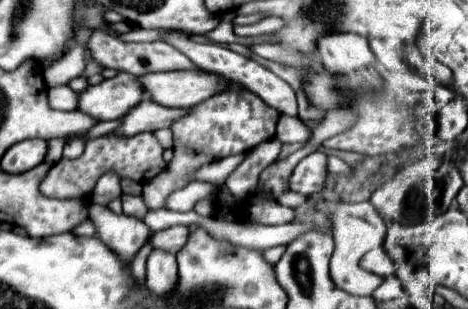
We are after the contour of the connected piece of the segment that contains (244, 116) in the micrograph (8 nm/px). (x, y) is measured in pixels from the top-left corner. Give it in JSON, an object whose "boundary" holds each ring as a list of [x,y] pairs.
{"boundary":[[[232,88],[216,94],[204,102],[200,102],[198,106],[194,106],[190,110],[190,114],[186,114],[184,118],[176,120],[176,124],[172,124],[172,132],[174,132],[174,158],[168,164],[168,168],[164,172],[160,172],[160,176],[148,180],[144,184],[144,200],[148,204],[150,210],[158,210],[164,208],[164,202],[168,198],[170,192],[184,188],[190,182],[190,176],[194,170],[198,170],[204,164],[210,164],[214,160],[222,160],[226,156],[232,154],[240,154],[240,152],[250,152],[252,148],[256,148],[258,144],[272,140],[276,134],[276,122],[278,122],[280,112],[274,110],[272,106],[268,106],[262,98],[258,98],[256,94],[252,94],[246,88]]]}

